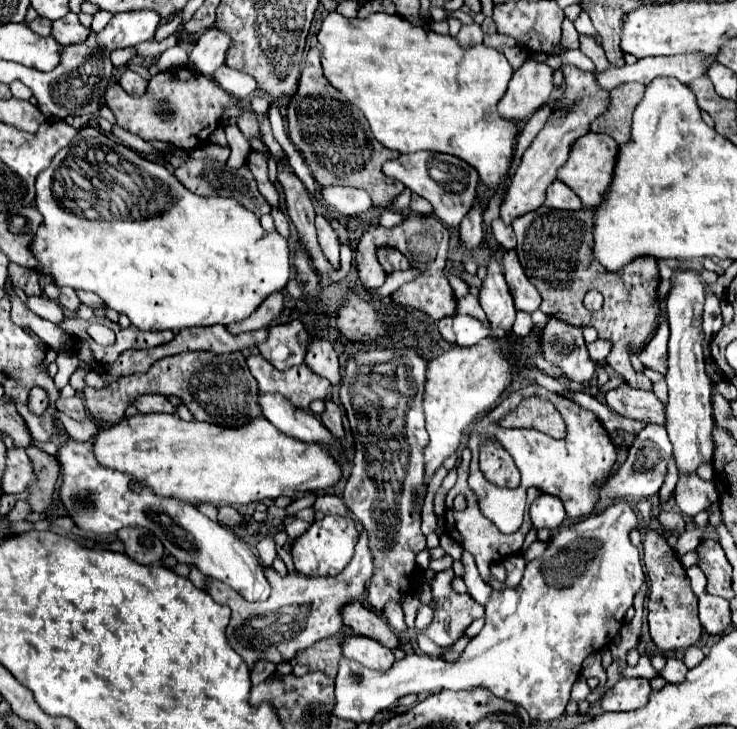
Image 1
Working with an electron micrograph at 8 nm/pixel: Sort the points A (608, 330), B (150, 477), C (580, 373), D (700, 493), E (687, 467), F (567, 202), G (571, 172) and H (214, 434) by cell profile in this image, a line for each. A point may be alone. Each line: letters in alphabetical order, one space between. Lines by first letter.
A
B H
C
D
E
F
G

